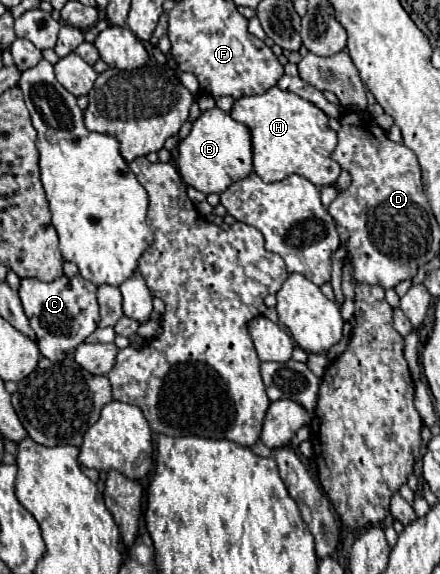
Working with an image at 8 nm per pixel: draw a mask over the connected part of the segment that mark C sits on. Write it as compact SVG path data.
M62 275L60 279L50 283L44 283L36 277L24 277L20 281L20 301L30 321L30 327L36 333L38 349L46 359L50 361L72 359L76 347L98 329L100 313L94 287L96 285L88 283L88 279L84 279L82 275L74 277Z

